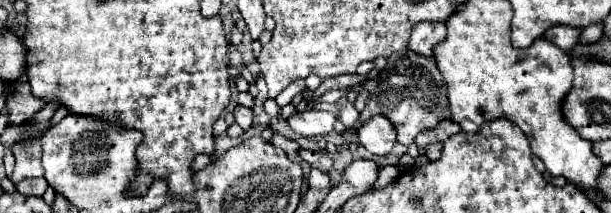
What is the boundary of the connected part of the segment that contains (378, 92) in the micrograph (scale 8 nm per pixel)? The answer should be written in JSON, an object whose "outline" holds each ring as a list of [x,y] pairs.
{"outline":[[[402,49],[388,57],[384,71],[376,79],[368,79],[362,85],[354,87],[356,91],[368,89],[370,97],[366,109],[360,113],[360,121],[366,123],[372,115],[384,115],[392,121],[398,141],[410,147],[418,133],[426,129],[434,129],[438,121],[450,119],[450,107],[446,99],[446,83],[442,81],[442,73],[438,73],[438,65],[434,57],[422,57],[412,53],[410,49]]]}

